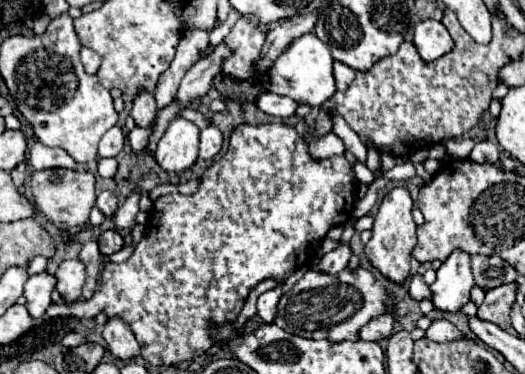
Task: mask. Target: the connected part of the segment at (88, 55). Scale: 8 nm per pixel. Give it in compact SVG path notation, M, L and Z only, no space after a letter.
M82 48L80 56L82 56L82 64L84 64L86 72L88 74L96 74L98 68L100 68L100 56L94 50L90 50L90 48Z

